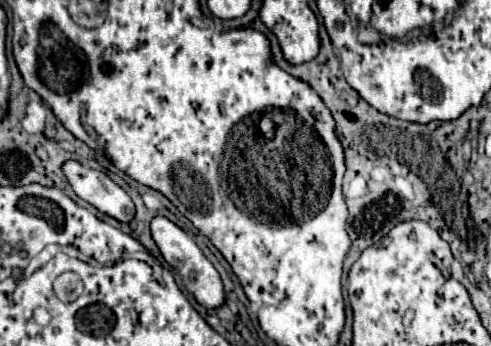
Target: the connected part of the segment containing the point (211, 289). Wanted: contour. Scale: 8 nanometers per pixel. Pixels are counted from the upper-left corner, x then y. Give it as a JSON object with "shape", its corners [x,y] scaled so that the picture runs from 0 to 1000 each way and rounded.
{"shape":[[[316,627],[308,639],[308,679],[312,679],[332,749],[352,772],[352,783],[360,783],[373,801],[373,824],[381,829],[385,847],[393,847],[393,858],[401,864],[405,882],[413,882],[422,893],[438,893],[438,887],[454,882],[458,847],[454,847],[454,818],[450,818],[442,777],[430,766],[430,754],[413,737],[413,725],[401,714],[401,702],[373,662],[365,662],[340,627]]]}

